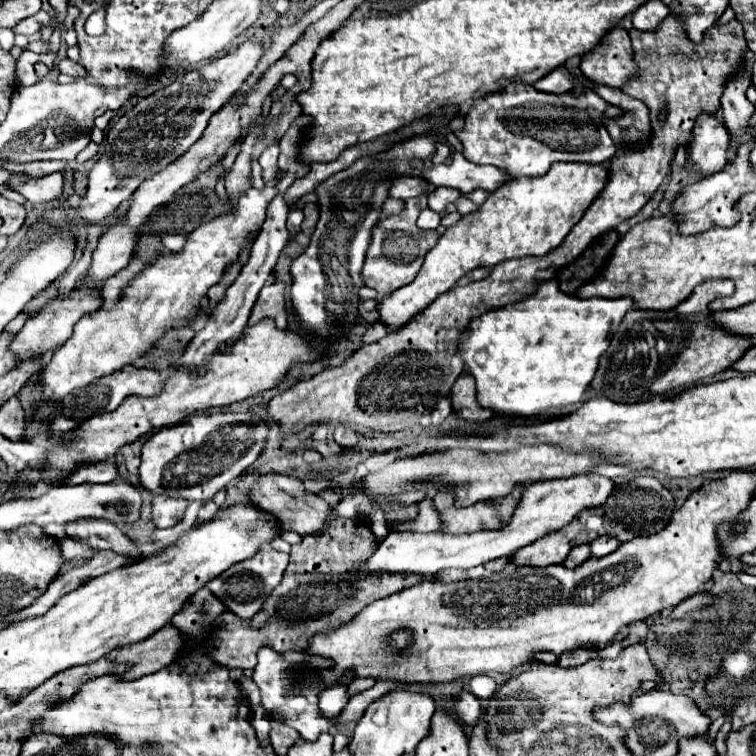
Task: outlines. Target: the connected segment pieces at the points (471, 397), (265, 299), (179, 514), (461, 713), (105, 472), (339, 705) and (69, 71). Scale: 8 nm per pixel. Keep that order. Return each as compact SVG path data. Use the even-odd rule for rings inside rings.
M463 373L453 389L451 389L451 401L453 401L453 409L455 413L459 413L459 407L461 405L469 405L469 403L477 403L477 397L475 397L475 389L473 389L473 379L469 377L469 373Z
M275 281L273 285L265 285L259 293L259 299L251 311L249 317L249 327L257 325L261 319L273 319L279 329L287 327L287 307L285 307L285 283Z
M155 497L155 509L153 509L153 523L159 529L167 529L177 525L183 519L183 513L187 509L185 499L169 499L169 497Z
M463 691L463 693L457 695L457 699L453 703L453 709L457 713L457 719L467 723L467 725L475 723L479 719L479 715L483 713L481 701L473 693L469 693L469 691Z
M103 461L103 463L93 463L93 465L81 467L65 483L67 485L73 485L73 483L75 485L77 483L105 483L105 481L113 481L115 477L117 477L117 467L111 461Z
M347 671L339 681L335 681L331 687L327 687L327 689L321 691L321 695L319 695L319 707L321 707L321 711L323 711L325 717L337 717L343 711L343 707L349 701L347 689L349 689L349 683L353 679L355 679L355 673Z
M61 59L59 61L59 71L65 75L71 75L71 77L85 77L87 73L85 73L85 69L79 65L79 63L75 63L75 61L71 61L71 59Z

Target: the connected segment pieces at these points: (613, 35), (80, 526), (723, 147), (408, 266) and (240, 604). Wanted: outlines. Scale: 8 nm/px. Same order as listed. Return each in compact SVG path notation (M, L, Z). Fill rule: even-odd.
M623 25L611 29L595 49L581 57L581 71L585 77L615 89L637 75L631 39Z
M81 519L65 525L65 533L73 541L83 541L93 549L111 549L121 555L141 555L135 543L111 521L103 519Z
M703 113L697 117L697 131L693 131L693 145L689 149L689 159L695 163L697 171L717 173L729 161L733 141L721 119L713 113Z
M391 215L381 219L373 227L373 241L369 243L369 253L365 253L365 265L361 269L363 283L375 289L381 297L387 297L399 287L405 287L415 279L425 253L433 249L433 245L437 245L437 239L439 235L435 229L423 231L415 225L413 219L407 219L405 215Z
M265 545L257 555L253 555L247 561L241 561L237 565L231 565L225 573L221 573L221 577L215 577L213 581L209 581L209 589L213 591L213 595L217 595L225 607L229 611L233 611L237 617L241 619L251 619L263 605L265 597L273 591L273 587L281 581L285 567L289 563L289 555L287 553L279 553L275 549L271 549L269 545Z

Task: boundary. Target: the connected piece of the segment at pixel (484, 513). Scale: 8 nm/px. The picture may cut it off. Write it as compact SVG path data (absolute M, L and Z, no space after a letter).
M517 485L517 489L513 489L513 493L505 499L483 501L471 507L455 507L453 493L441 491L433 497L433 505L441 513L445 523L449 523L451 527L457 525L457 531L449 531L449 533L491 531L491 529L503 529L503 525L511 519L521 499L521 493L523 493L523 487Z

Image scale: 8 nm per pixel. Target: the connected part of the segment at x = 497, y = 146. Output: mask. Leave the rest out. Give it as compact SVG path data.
M513 81L513 85L505 85L501 93L487 93L485 97L475 99L473 107L465 113L463 127L457 129L455 135L463 145L463 155L475 164L495 165L504 170L504 163L513 158L513 163L517 163L517 177L541 177L555 161L609 163L617 153L617 145L603 125L603 115L607 119L617 119L621 109L609 105L605 99L593 93L593 89L581 91L579 95L573 95L573 91L555 95L537 91L533 85L517 85L517 81Z

